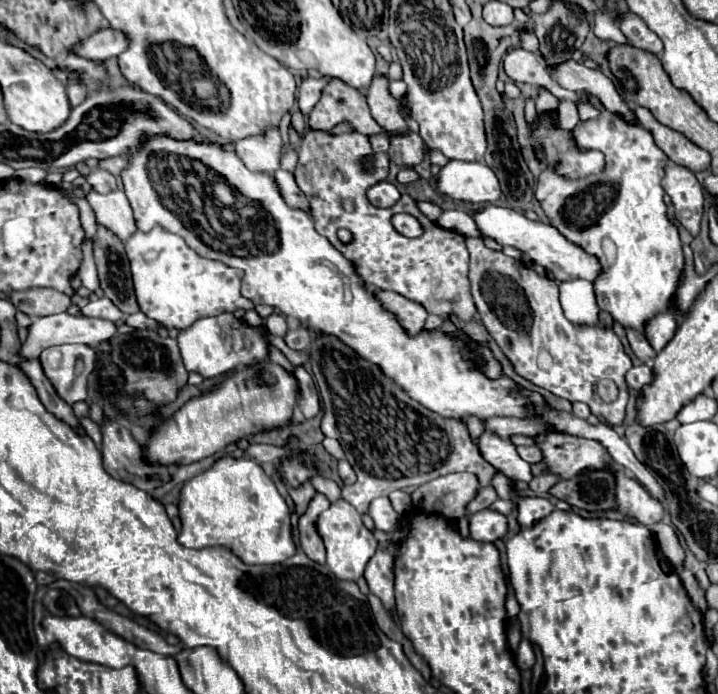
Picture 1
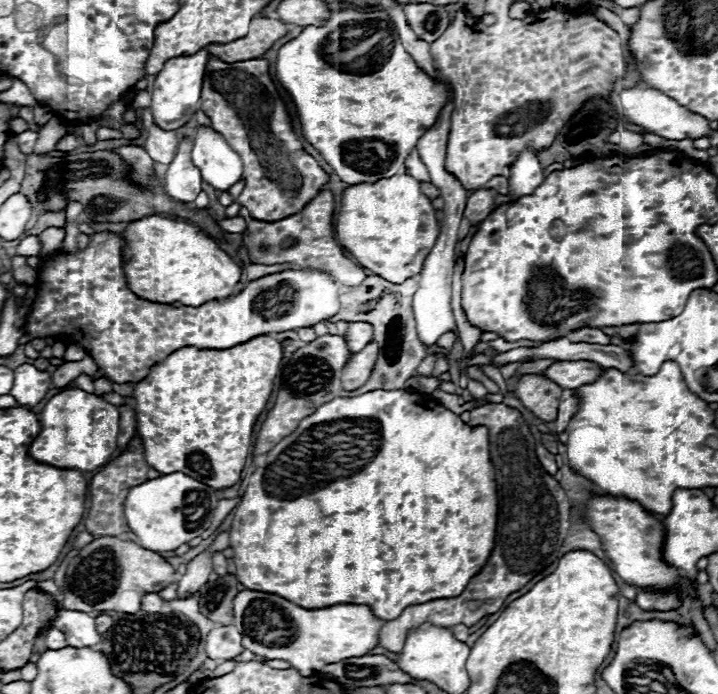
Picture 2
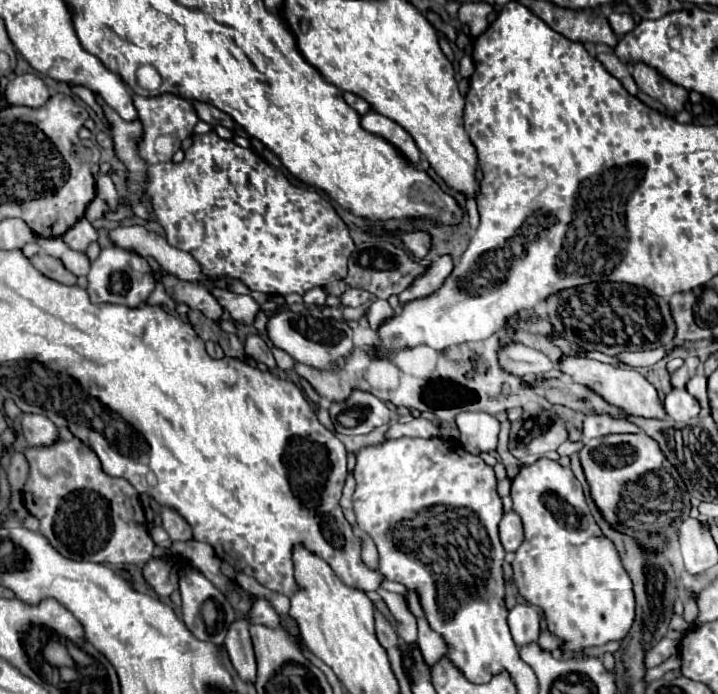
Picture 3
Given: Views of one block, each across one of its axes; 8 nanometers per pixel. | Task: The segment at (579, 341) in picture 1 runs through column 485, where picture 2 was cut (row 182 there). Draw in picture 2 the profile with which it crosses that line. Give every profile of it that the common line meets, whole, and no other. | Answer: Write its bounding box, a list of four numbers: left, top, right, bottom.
[200,58,328,222]

